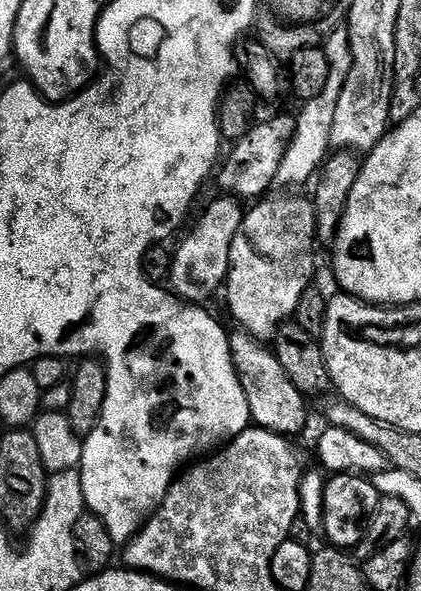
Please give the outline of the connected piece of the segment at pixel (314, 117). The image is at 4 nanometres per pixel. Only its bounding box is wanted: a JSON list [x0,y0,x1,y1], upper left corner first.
[282,40,351,183]

